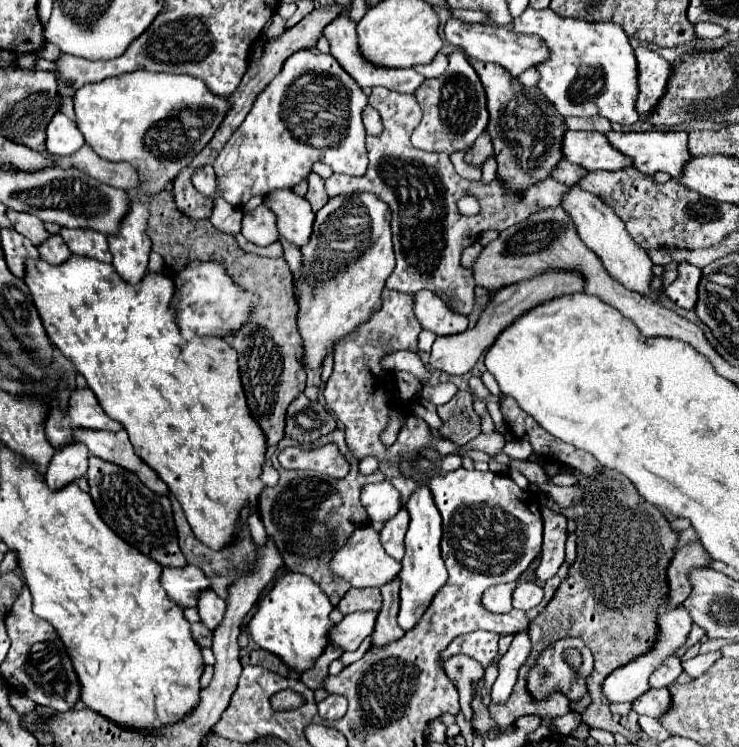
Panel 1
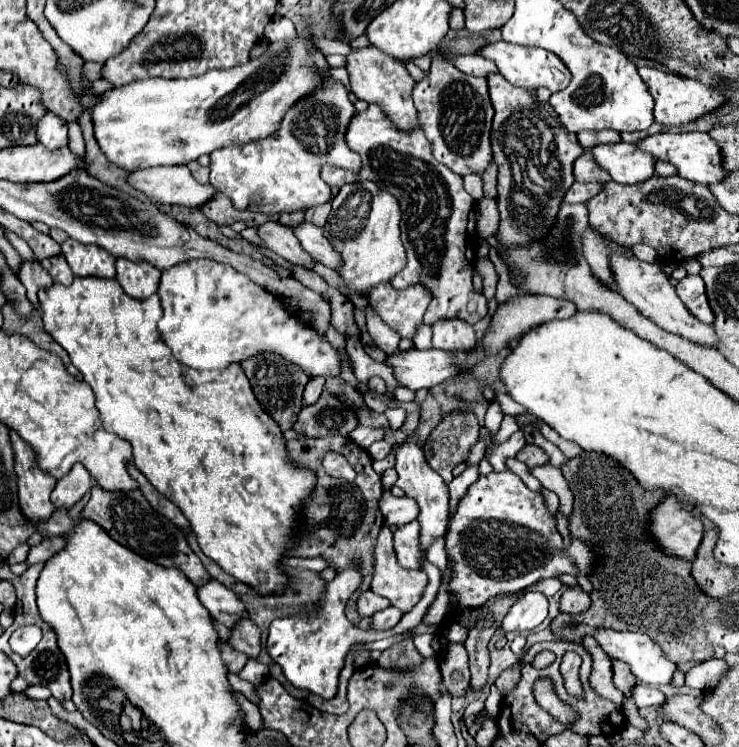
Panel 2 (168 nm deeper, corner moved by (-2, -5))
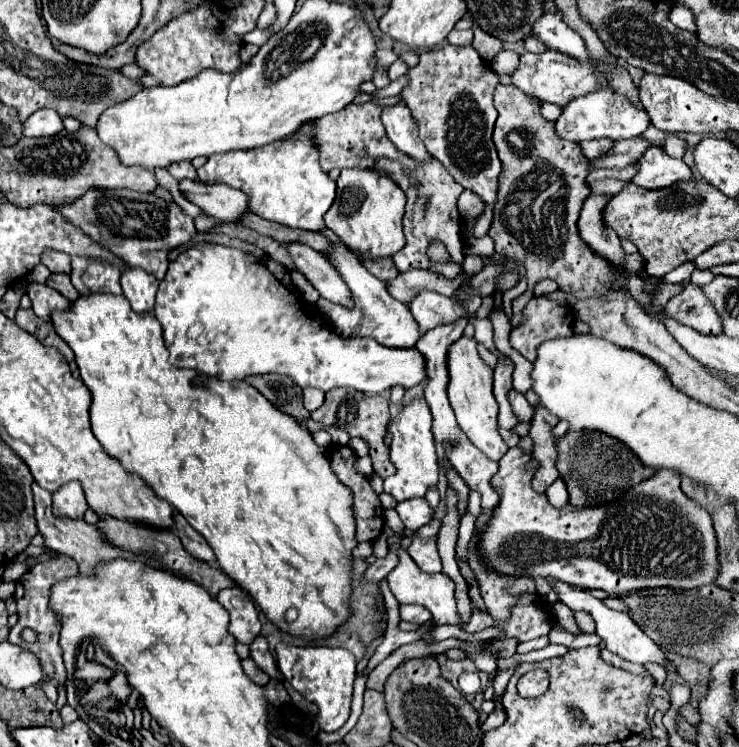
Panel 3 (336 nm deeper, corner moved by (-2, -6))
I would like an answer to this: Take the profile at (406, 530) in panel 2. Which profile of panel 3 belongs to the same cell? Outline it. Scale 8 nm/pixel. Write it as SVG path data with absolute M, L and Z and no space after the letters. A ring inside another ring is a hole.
M439 520L421 526L415 530L413 540L407 548L409 556L415 560L415 564L423 572L441 572L441 558L437 554L437 532L439 532Z

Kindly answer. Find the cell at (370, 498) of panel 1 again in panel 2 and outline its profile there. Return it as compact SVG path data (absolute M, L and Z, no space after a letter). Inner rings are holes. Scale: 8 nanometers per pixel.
M389 491L383 493L383 497L379 501L379 507L381 507L385 523L389 527L401 527L405 523L415 521L417 515L419 515L419 507L417 507L415 499L411 499L411 497L393 497Z

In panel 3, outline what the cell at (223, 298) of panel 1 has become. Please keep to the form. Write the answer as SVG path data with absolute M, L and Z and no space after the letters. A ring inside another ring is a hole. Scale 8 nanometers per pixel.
M221 244L187 248L171 264L157 292L157 320L163 326L169 362L177 368L193 368L221 380L243 380L251 374L287 374L299 386L331 390L337 386L355 388L367 394L381 394L393 386L413 388L427 380L427 364L417 348L389 348L371 338L343 338L329 330L327 320L313 310L313 304L297 296L289 272L271 260L249 256Z

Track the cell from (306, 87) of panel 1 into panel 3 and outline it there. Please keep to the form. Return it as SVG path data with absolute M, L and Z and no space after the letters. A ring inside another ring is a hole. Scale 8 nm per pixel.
M315 120L305 122L291 136L271 142L251 152L225 152L209 156L207 164L197 170L207 184L227 184L249 198L249 210L257 216L291 228L321 230L323 216L335 200L335 182L319 168L319 150L313 142Z

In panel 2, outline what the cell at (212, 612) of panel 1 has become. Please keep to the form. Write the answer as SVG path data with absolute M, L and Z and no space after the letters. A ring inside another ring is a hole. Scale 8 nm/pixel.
M243 619L237 623L237 627L231 631L229 645L241 653L245 653L251 659L257 659L261 653L261 631L251 619Z

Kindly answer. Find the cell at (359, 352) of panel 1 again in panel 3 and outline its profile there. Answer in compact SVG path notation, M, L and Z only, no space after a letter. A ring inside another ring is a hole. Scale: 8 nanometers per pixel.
M409 270L403 276L397 276L387 282L387 292L409 306L419 292L455 292L461 284L461 278L449 280L443 274L431 270Z

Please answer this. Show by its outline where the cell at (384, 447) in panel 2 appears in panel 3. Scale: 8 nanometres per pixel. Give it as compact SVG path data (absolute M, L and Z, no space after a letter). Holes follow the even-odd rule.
M419 398L409 406L401 408L391 422L389 432L393 434L393 442L389 446L389 458L397 468L397 472L391 478L383 480L383 490L395 496L397 502L409 498L423 498L427 490L435 488L439 482L439 464L437 464L433 432L431 432L431 412L425 398Z

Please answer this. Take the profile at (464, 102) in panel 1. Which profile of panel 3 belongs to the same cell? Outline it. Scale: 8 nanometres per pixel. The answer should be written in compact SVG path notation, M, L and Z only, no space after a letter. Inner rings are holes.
M445 46L441 50L421 52L419 64L409 70L409 82L403 88L401 96L405 98L407 106L411 108L415 120L419 122L419 138L427 146L427 152L441 160L451 176L463 184L463 188L471 188L477 192L483 202L497 200L497 178L501 174L501 160L497 156L492 135L497 120L497 110L493 103L493 90L499 84L497 74L483 62L473 46Z

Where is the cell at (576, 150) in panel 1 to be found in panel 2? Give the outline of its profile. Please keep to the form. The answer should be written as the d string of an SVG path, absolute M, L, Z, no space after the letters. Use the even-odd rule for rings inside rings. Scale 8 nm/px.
M611 143L597 145L589 149L595 161L609 171L611 179L617 183L643 183L655 177L655 157L651 153L639 151L633 143Z

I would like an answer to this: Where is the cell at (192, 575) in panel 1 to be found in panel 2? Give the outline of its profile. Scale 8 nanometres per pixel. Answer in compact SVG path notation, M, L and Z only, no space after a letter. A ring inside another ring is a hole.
M209 581L207 585L199 587L199 599L209 609L213 619L223 623L227 629L235 627L235 619L247 617L247 609L241 599L227 587L223 587L219 581Z

